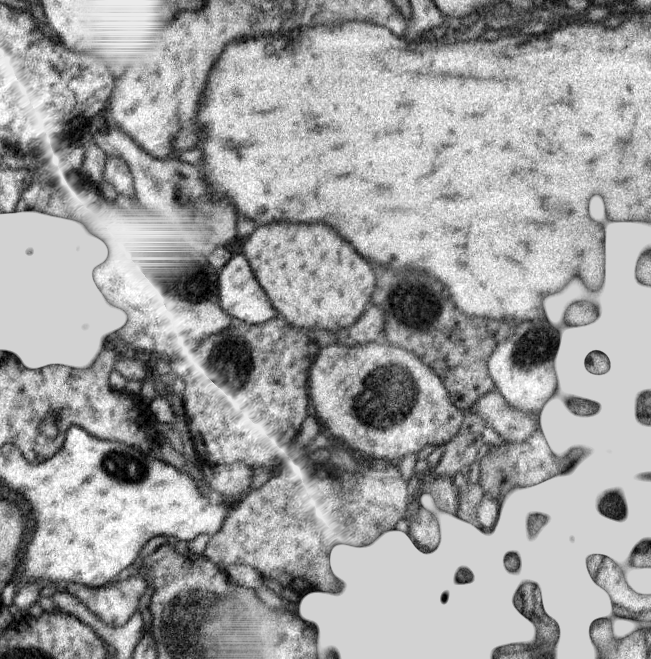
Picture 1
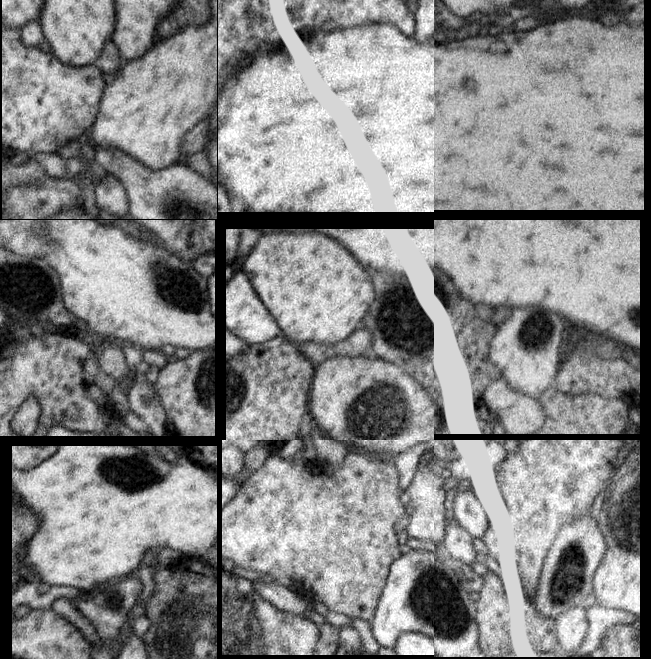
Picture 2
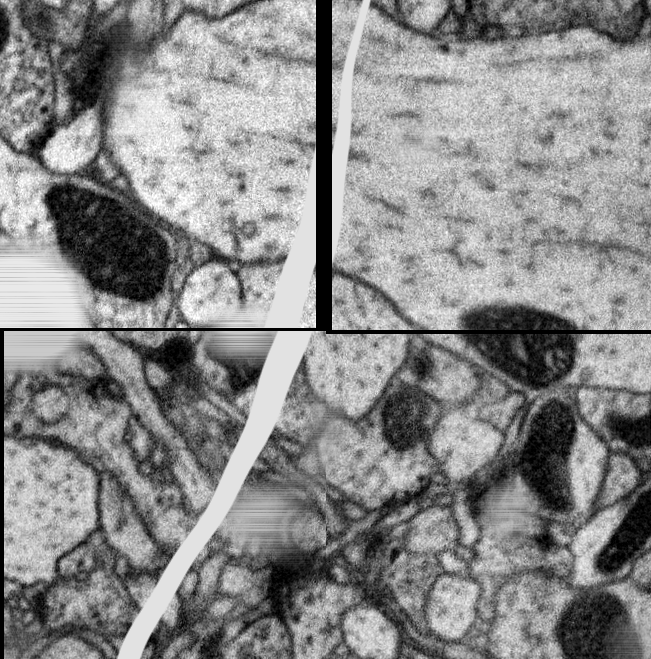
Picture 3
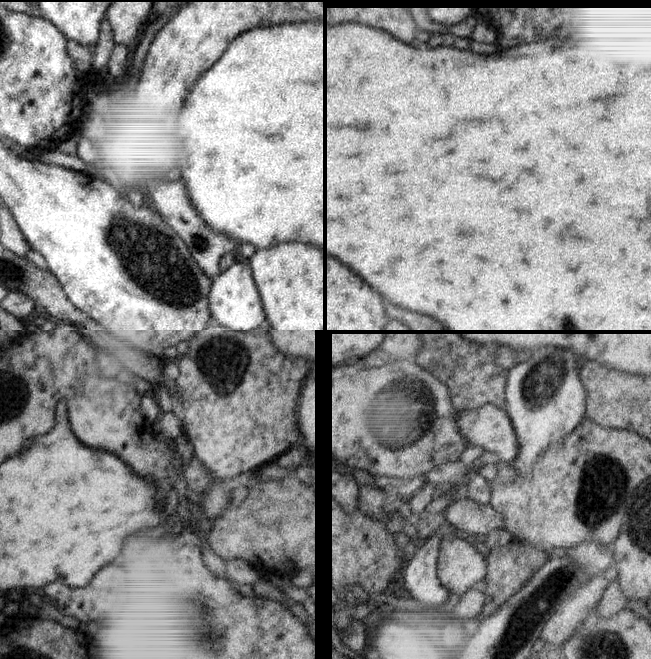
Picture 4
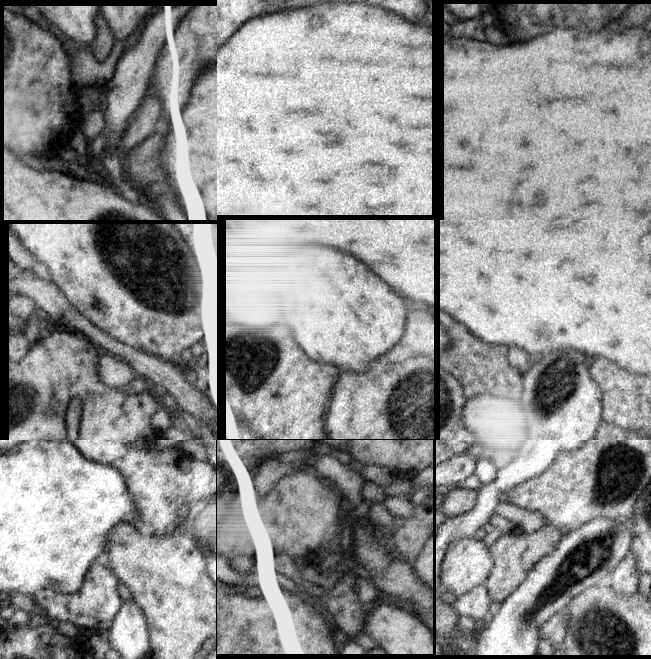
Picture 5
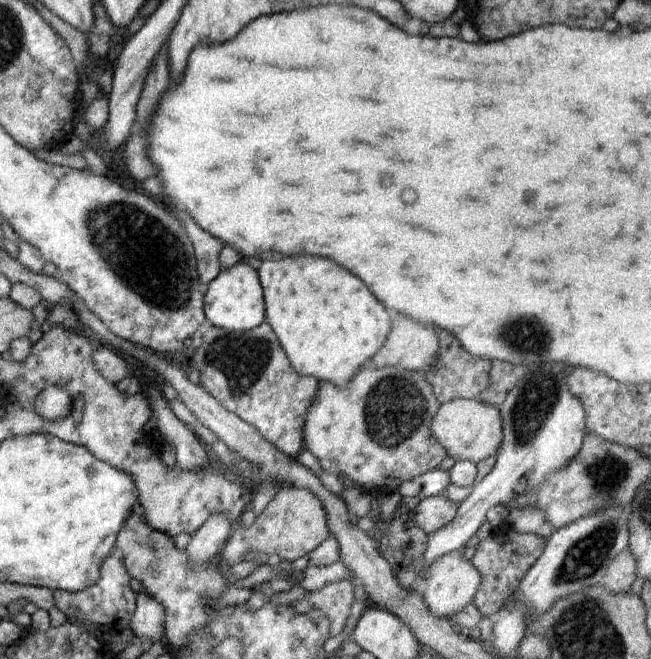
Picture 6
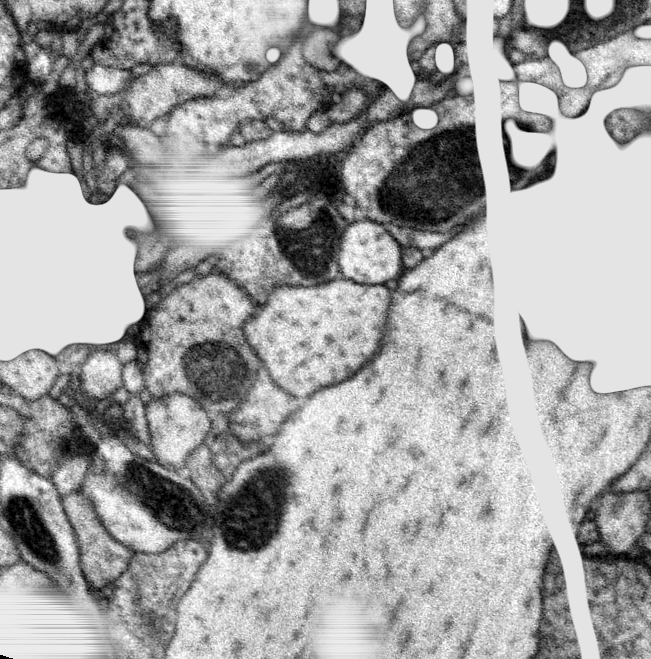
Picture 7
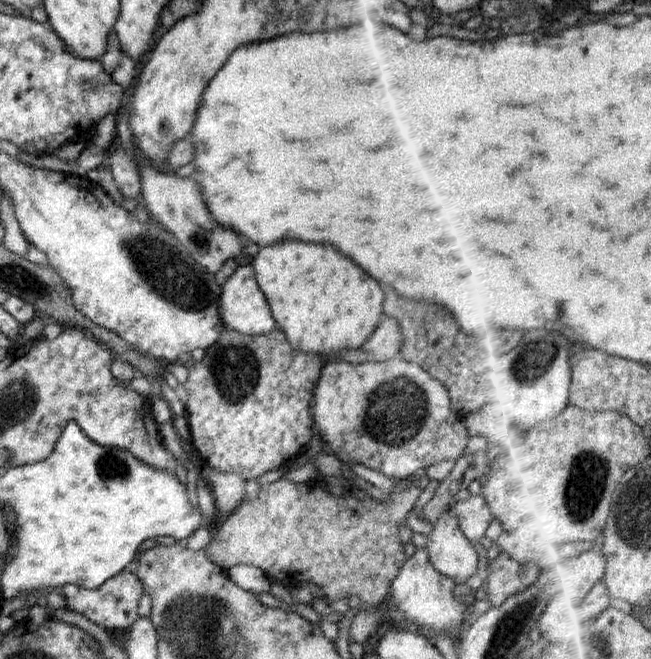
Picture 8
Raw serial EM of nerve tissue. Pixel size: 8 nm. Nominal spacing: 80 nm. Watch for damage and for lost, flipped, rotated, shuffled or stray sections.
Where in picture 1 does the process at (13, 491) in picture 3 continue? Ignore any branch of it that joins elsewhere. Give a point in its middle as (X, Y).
(95, 505)

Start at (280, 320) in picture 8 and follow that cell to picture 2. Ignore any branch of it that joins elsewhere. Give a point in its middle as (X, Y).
(316, 291)

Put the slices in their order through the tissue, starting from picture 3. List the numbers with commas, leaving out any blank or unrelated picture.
3, 7, 6, 5, 4, 8, 1, 2

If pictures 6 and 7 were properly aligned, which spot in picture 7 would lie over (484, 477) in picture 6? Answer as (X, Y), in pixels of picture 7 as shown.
(125, 438)

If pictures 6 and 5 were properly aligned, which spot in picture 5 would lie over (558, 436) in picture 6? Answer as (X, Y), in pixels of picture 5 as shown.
(578, 432)

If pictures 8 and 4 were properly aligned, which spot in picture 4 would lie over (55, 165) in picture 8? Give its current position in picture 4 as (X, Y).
(50, 160)

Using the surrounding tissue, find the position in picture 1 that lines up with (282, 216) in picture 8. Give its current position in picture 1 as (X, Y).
(276, 204)

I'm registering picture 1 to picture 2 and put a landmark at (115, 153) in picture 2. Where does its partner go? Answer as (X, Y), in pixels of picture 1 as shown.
(122, 144)

